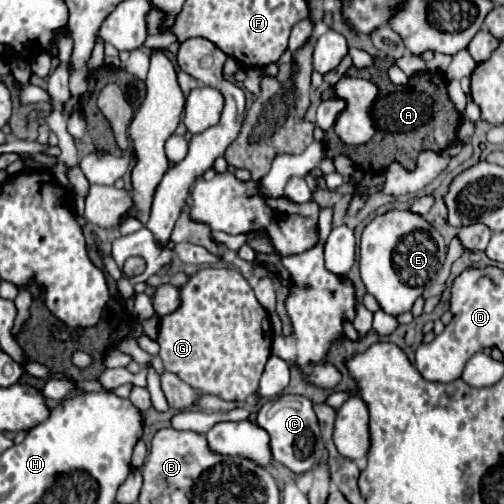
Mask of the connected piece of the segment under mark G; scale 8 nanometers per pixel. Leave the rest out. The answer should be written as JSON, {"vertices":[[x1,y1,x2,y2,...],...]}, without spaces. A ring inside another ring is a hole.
{"vertices":[[200,268,198,272,188,276,188,282,180,288,180,306,170,314,170,316,162,316,160,318,160,326,158,326,158,344,160,344,160,358,164,364,164,370,176,374,180,380,184,380,188,386,192,386,194,390,200,390,204,394,214,394,220,396,224,400,246,400,252,392,258,390,258,380,262,376,264,364,270,358,270,344,272,344,272,324,270,324,270,316,268,312,260,306,260,302,254,296,252,286,248,284,248,280,234,268]]}

